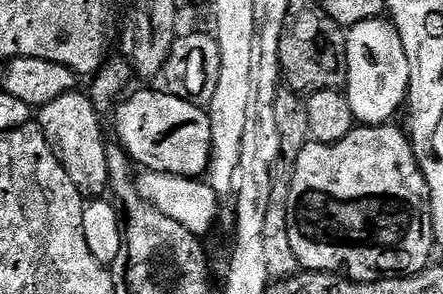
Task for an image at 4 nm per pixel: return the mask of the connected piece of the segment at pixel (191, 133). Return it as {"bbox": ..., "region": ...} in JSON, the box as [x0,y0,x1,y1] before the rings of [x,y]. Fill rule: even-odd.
{"bbox":[113,90,212,177],"region":[[[165,90],[133,92],[117,105],[113,116],[118,123],[117,143],[130,155],[135,165],[148,172],[205,177],[210,166],[212,142],[207,109],[195,101],[176,98]]]}

